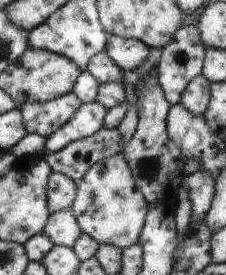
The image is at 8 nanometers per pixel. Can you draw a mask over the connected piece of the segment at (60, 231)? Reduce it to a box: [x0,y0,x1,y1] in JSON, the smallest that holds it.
[45,210,82,248]

